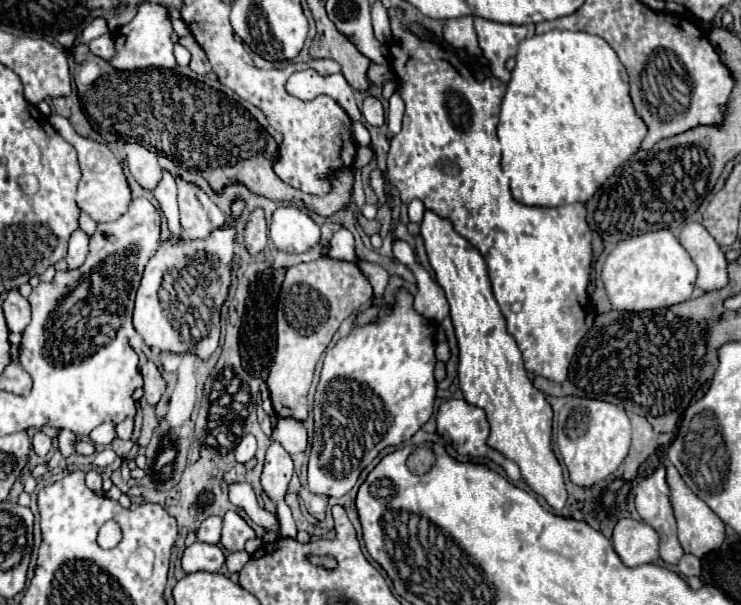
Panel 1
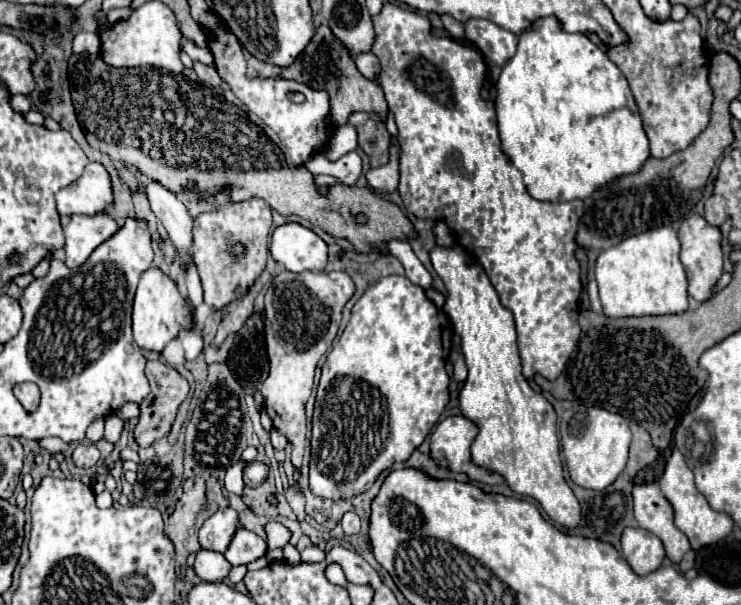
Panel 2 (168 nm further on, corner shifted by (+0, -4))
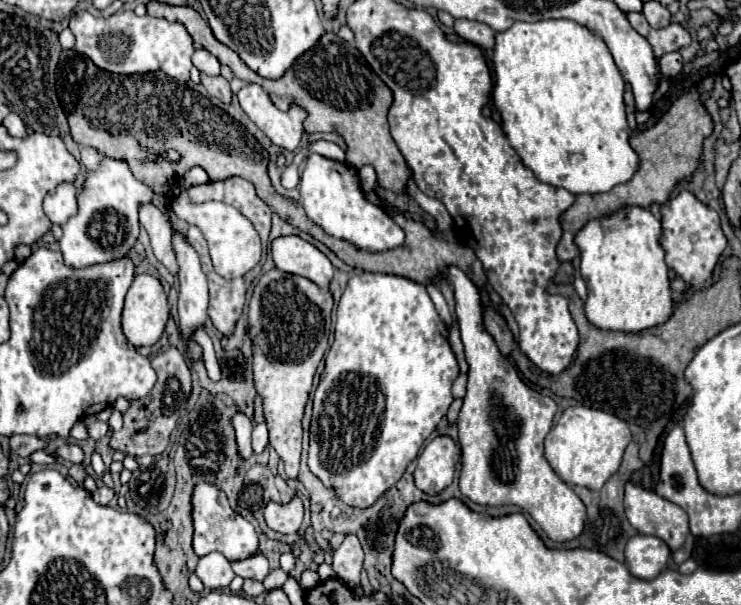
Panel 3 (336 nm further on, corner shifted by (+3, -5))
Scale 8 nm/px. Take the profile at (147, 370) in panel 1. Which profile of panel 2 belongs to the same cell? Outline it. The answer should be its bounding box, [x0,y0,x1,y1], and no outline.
[133,360,189,448]

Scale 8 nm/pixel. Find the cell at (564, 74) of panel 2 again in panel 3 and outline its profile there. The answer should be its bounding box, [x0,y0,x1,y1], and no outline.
[492,19,640,195]

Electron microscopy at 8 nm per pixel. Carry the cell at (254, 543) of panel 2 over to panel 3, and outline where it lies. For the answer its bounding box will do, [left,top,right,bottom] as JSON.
[232,551,268,581]

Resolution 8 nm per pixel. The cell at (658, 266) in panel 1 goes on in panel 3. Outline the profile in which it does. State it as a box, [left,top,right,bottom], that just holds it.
[576,207,674,331]

